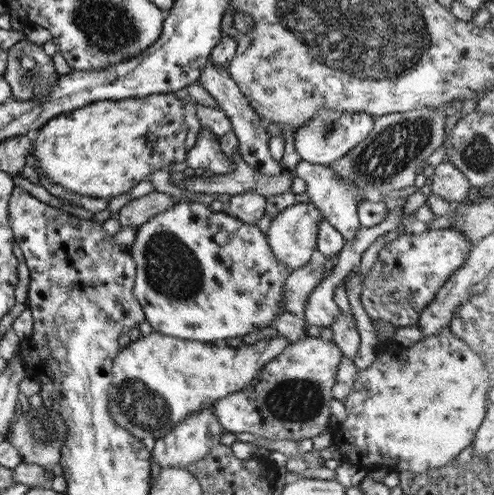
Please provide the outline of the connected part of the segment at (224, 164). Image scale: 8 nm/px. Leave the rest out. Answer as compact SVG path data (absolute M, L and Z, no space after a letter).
M208 128L198 130L195 143L186 152L184 164L189 168L208 168L215 174L227 174L234 169L233 161L222 154L219 138Z

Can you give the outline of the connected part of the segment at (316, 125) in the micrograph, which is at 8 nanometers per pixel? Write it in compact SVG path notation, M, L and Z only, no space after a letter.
M319 109L316 115L298 126L293 132L294 150L301 160L325 165L341 158L353 148L355 144L361 142L373 128L371 115L365 113L354 113L351 111L338 111L333 109Z

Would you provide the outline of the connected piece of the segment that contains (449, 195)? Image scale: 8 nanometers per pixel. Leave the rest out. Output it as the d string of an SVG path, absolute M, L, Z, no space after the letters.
M444 161L434 167L430 192L445 201L466 200L470 185L465 176L450 162Z

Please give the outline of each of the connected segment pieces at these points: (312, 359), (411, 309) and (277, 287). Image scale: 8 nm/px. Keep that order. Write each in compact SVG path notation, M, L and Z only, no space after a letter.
M306 336L267 362L250 385L215 402L213 415L222 431L233 434L249 432L271 440L311 439L328 426L330 391L341 357L332 341Z
M426 228L413 235L398 235L380 249L361 285L360 303L373 319L395 327L418 324L418 314L433 300L441 285L466 261L471 247L468 238L458 230Z
M184 201L182 203L167 203L166 209L155 216L147 219L142 225L136 228L133 244L127 248L135 265L134 285L132 293L134 299L139 303L144 319L149 322L153 331L173 336L173 338L183 338L183 340L199 340L199 342L223 342L228 338L241 338L245 334L256 332L260 328L270 326L270 322L284 311L282 307L283 285L289 270L279 262L271 252L265 235L259 231L255 224L241 222L222 211L212 211L209 206L194 201Z

